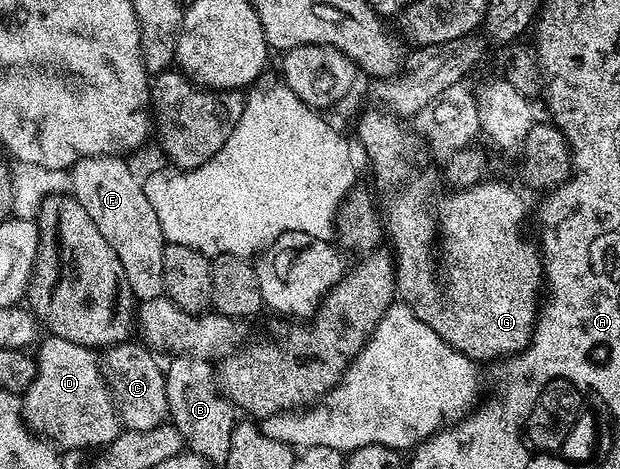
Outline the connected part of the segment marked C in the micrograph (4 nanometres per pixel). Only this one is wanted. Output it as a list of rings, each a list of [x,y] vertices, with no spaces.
[[[122,343],[104,350],[103,376],[122,426],[135,431],[151,431],[166,424],[169,415],[165,375],[162,366],[157,366],[158,358],[144,344],[133,344]]]

